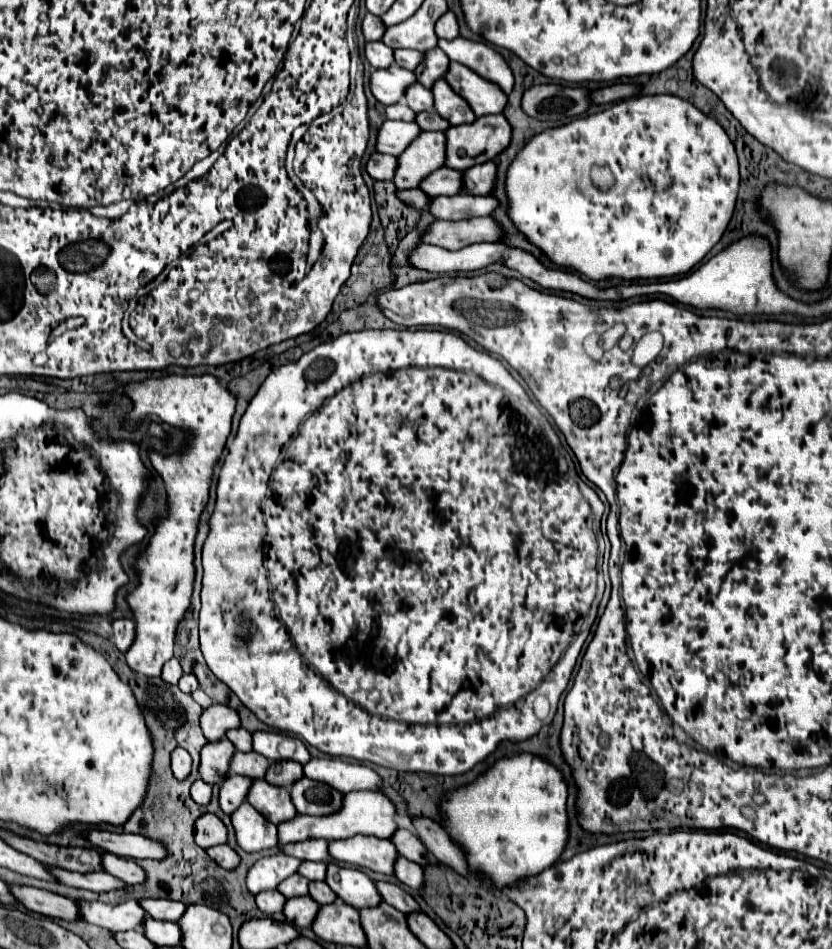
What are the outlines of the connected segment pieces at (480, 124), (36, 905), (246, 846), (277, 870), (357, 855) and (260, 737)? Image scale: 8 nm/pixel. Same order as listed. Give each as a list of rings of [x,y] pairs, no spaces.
[[[483,115],[483,117],[477,117],[471,125],[449,127],[445,131],[445,137],[447,137],[445,167],[467,171],[473,165],[479,165],[479,163],[485,163],[497,157],[511,141],[511,127],[503,115]]]
[[[7,883],[7,887],[13,891],[13,895],[17,895],[17,901],[21,907],[25,907],[27,911],[35,911],[47,917],[59,917],[59,919],[79,919],[77,913],[77,903],[73,899],[61,897],[57,893],[45,891],[45,889],[37,889],[37,887],[27,887],[27,885],[11,885]]]
[[[247,801],[231,813],[231,823],[235,829],[237,845],[243,851],[255,853],[261,849],[277,847],[277,827],[259,815],[259,811],[255,811]]]
[[[283,853],[259,859],[249,869],[249,875],[245,879],[249,893],[257,895],[259,891],[275,889],[283,879],[297,873],[299,865],[301,865],[301,859],[295,859],[295,857],[289,857],[289,855],[283,855]]]
[[[355,835],[353,839],[329,843],[329,857],[339,863],[349,863],[377,873],[393,875],[393,861],[397,857],[397,849],[393,847],[393,843],[389,843],[389,839]]]
[[[255,731],[253,733],[253,751],[257,751],[259,755],[267,755],[269,761],[277,761],[279,753],[277,753],[277,745],[285,739],[283,733],[275,733],[275,731]]]

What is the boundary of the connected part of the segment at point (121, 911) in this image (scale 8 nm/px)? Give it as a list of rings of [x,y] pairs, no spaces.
[[[77,899],[81,903],[81,921],[91,923],[91,925],[99,925],[105,927],[109,931],[129,931],[129,929],[139,929],[141,921],[145,919],[145,911],[139,907],[139,903],[135,899],[123,901],[119,905],[107,905],[103,901],[85,901],[85,899]]]

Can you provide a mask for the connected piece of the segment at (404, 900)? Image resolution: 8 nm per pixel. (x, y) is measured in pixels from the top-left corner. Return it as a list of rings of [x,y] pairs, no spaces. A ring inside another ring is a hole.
[[[377,881],[375,887],[377,887],[379,895],[383,897],[383,901],[389,903],[391,907],[399,909],[401,913],[409,915],[409,913],[413,913],[413,911],[419,911],[417,901],[415,901],[407,891],[403,891],[399,885],[395,885],[395,883],[385,883],[385,881]]]

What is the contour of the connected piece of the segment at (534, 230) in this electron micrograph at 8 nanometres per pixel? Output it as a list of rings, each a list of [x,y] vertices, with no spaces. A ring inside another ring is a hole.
[[[643,95],[643,97],[631,97],[625,101],[619,101],[617,105],[587,115],[579,117],[567,125],[545,129],[537,133],[521,151],[517,151],[515,159],[511,161],[507,169],[507,179],[505,179],[505,193],[507,193],[507,217],[513,221],[515,229],[525,235],[525,239],[541,249],[555,265],[561,265],[565,269],[577,271],[585,275],[589,281],[605,281],[605,279],[623,279],[623,281],[637,281],[637,279],[671,279],[677,275],[689,273],[721,239],[723,231],[727,229],[727,223],[733,215],[735,199],[737,199],[737,189],[739,189],[739,165],[737,165],[737,153],[731,143],[731,139],[725,135],[723,127],[701,113],[697,107],[693,107],[689,101],[683,101],[681,97],[675,95]],[[593,167],[611,167],[613,177],[617,181],[607,189],[601,191],[593,179],[591,179],[591,169]]]

